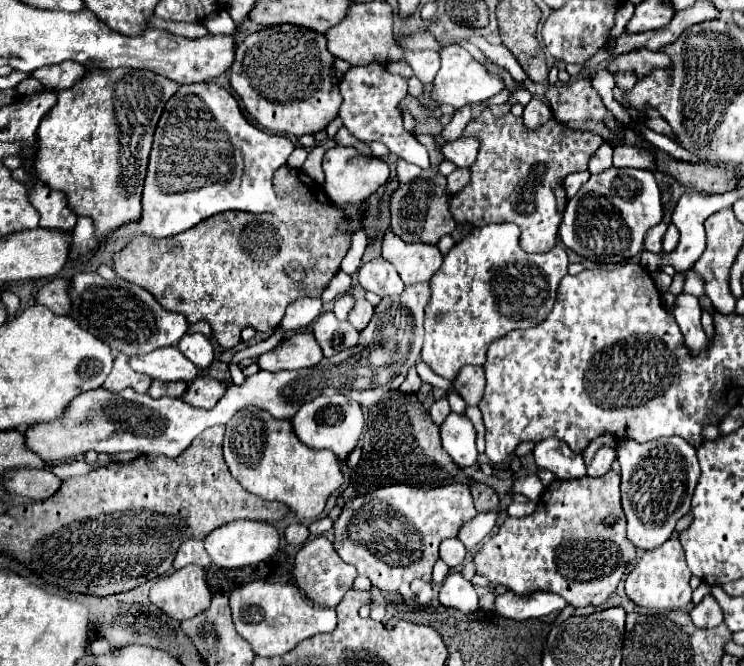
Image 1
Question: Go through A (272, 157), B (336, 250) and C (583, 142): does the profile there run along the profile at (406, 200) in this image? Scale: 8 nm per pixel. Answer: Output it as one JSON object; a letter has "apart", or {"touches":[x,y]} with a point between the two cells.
{"A":"apart","B":"apart","C":{"touches":[450,208]}}

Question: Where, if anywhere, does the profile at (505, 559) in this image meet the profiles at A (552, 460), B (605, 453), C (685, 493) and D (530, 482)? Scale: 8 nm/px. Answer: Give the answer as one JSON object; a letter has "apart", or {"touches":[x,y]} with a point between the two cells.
{"A":{"touches":[571,479]},"B":{"touches":[600,476]},"C":{"touches":[624,515]},"D":{"touches":[541,495]}}

